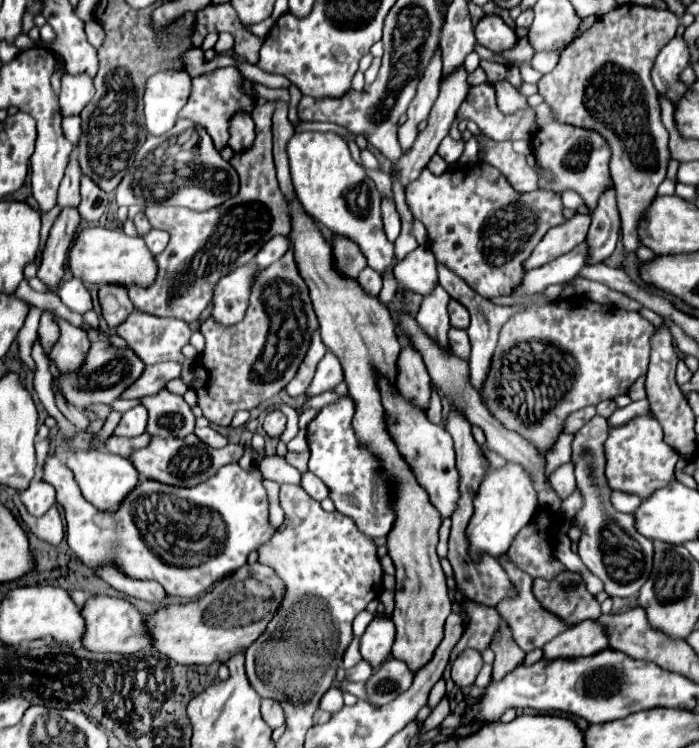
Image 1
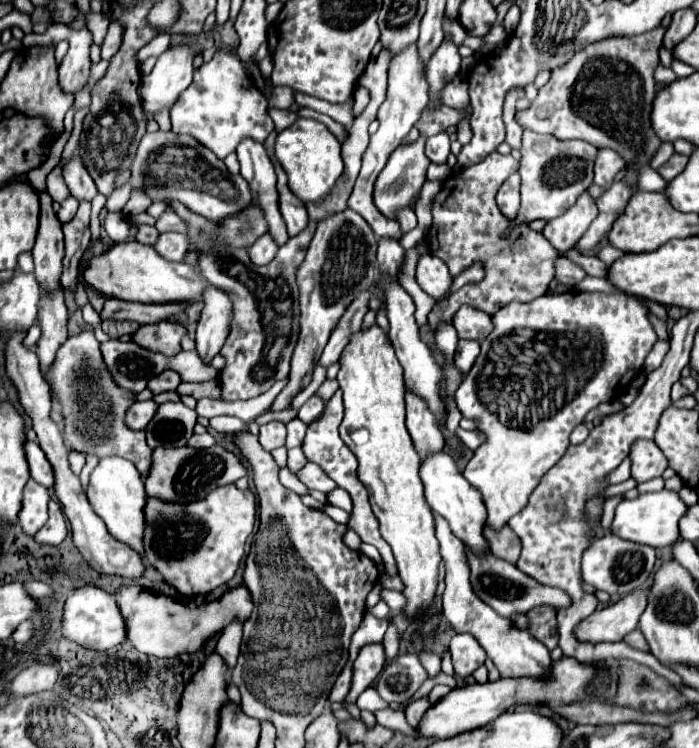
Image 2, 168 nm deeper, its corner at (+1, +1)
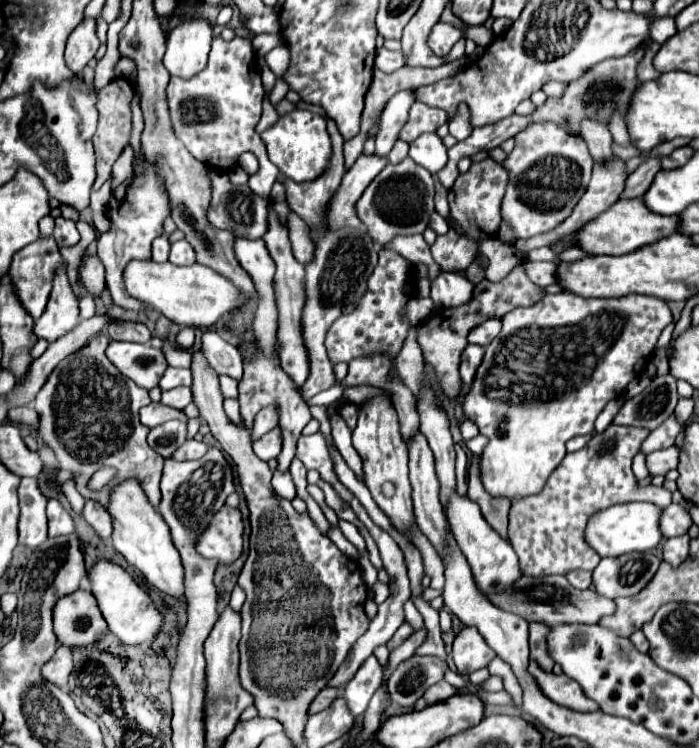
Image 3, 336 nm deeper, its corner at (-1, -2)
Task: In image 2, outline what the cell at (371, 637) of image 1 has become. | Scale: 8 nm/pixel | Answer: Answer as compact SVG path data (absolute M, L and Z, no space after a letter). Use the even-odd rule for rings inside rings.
M367 643L353 665L353 683L347 695L347 701L355 703L355 699L377 679L385 665L385 649L383 643Z

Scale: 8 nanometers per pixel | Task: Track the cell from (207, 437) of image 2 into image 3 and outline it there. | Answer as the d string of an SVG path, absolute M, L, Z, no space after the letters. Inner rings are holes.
M187 440L183 446L179 446L177 452L173 452L173 460L199 460L207 452L207 446L197 440Z

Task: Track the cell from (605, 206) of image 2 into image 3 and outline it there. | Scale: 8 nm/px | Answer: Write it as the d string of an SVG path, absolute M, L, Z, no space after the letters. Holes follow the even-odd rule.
M647 158L645 162L641 162L639 168L627 178L627 186L621 198L641 198L659 170L661 170L661 158Z

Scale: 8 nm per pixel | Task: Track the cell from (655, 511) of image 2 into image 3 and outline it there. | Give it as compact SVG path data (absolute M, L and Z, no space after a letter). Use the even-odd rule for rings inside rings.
M625 502L613 504L605 510L595 512L585 528L585 542L601 556L601 558L617 558L629 552L645 552L659 544L661 530L657 530L657 518L661 516L661 508L647 502Z

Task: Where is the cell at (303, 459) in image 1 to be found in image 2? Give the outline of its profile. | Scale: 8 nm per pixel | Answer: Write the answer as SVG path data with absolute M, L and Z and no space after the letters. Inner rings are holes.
M307 463L305 467L301 467L295 475L297 475L297 479L299 479L301 483L305 483L309 489L317 489L317 491L323 491L323 493L335 489L335 483L333 483L315 463Z

